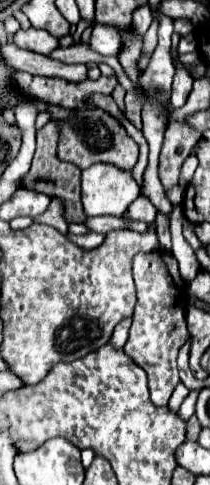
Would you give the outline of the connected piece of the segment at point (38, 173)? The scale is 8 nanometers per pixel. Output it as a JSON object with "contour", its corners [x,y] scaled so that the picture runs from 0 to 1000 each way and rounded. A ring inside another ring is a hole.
{"contour":[[[224,252],[195,268],[176,268],[176,309],[157,322],[157,338],[138,363],[119,367],[119,388],[157,388],[176,396],[214,396],[243,408],[290,408],[310,416],[310,449],[319,458],[395,458],[405,441],[376,412],[376,363],[386,351],[329,334],[271,330],[271,256]]]}

